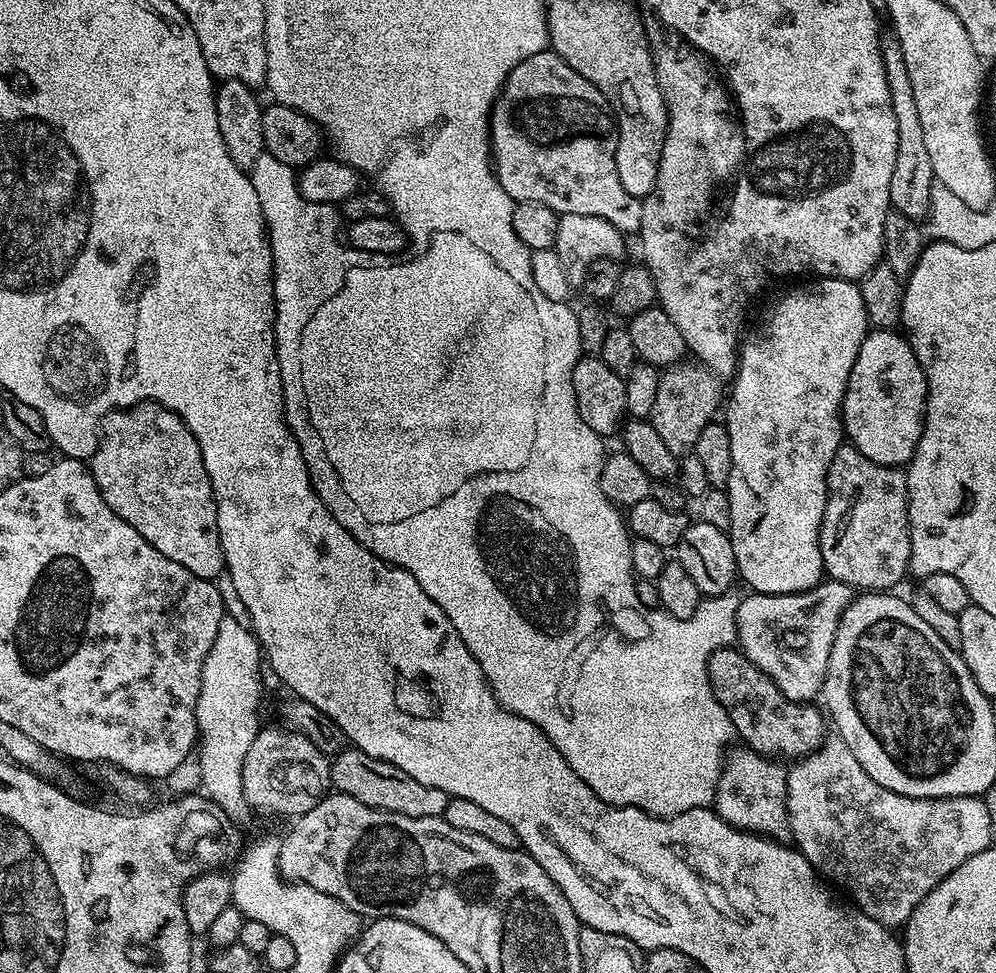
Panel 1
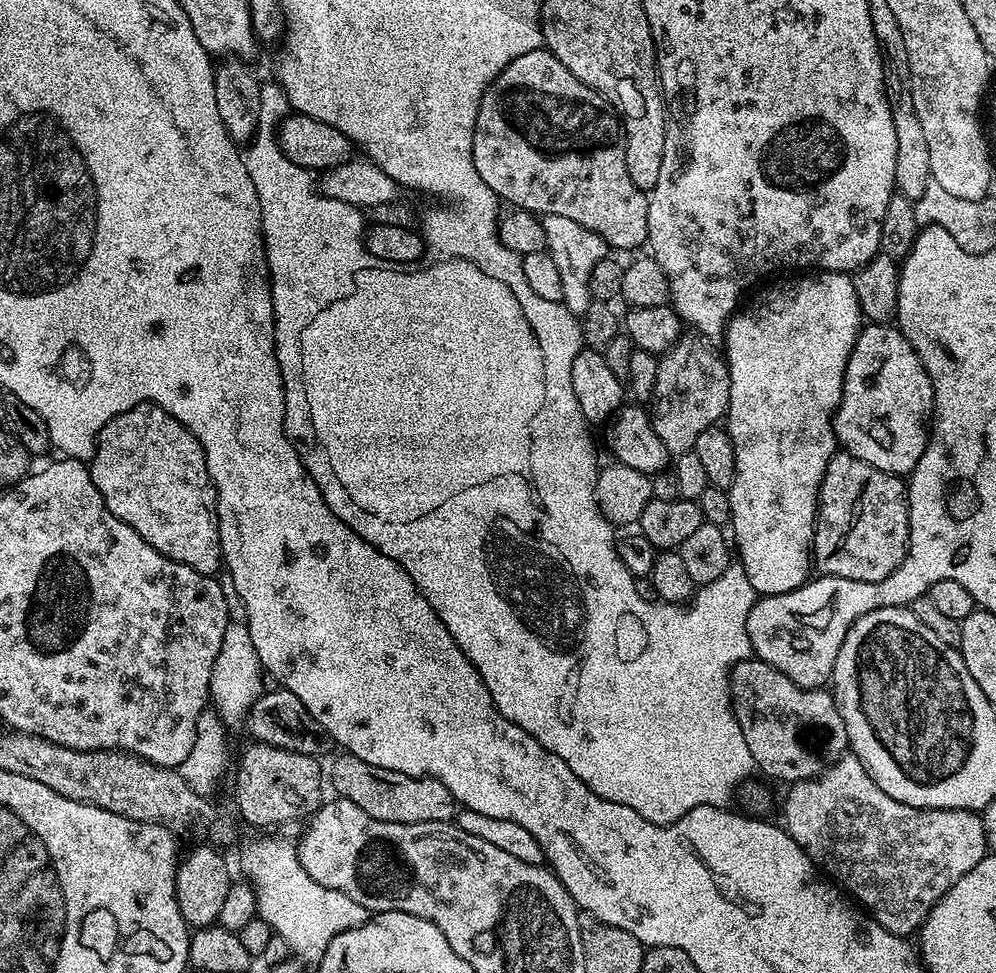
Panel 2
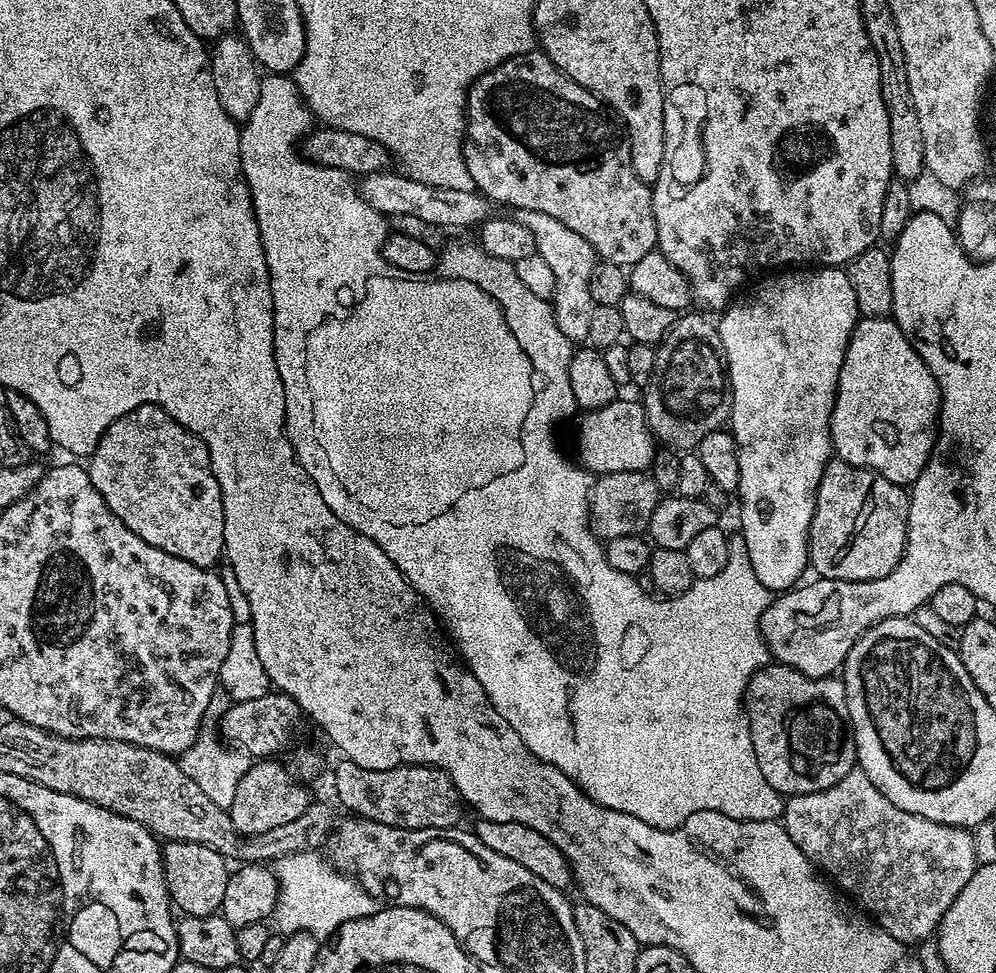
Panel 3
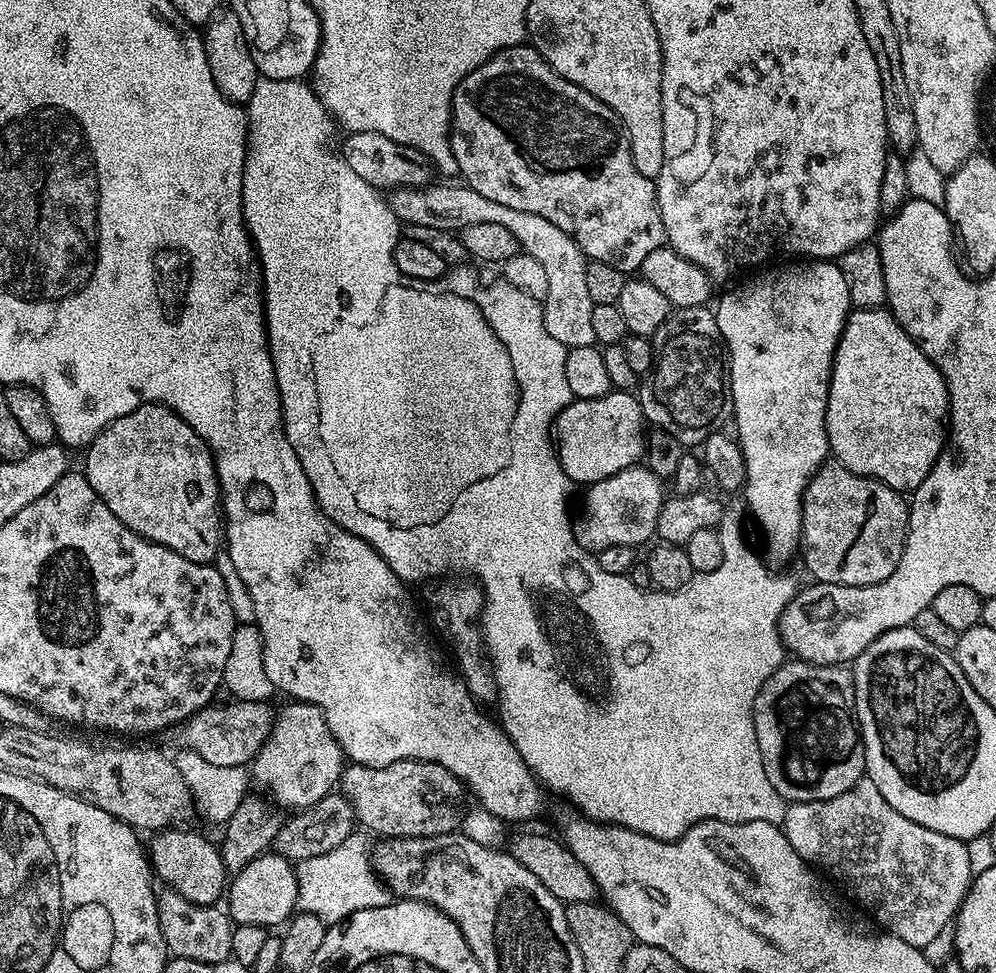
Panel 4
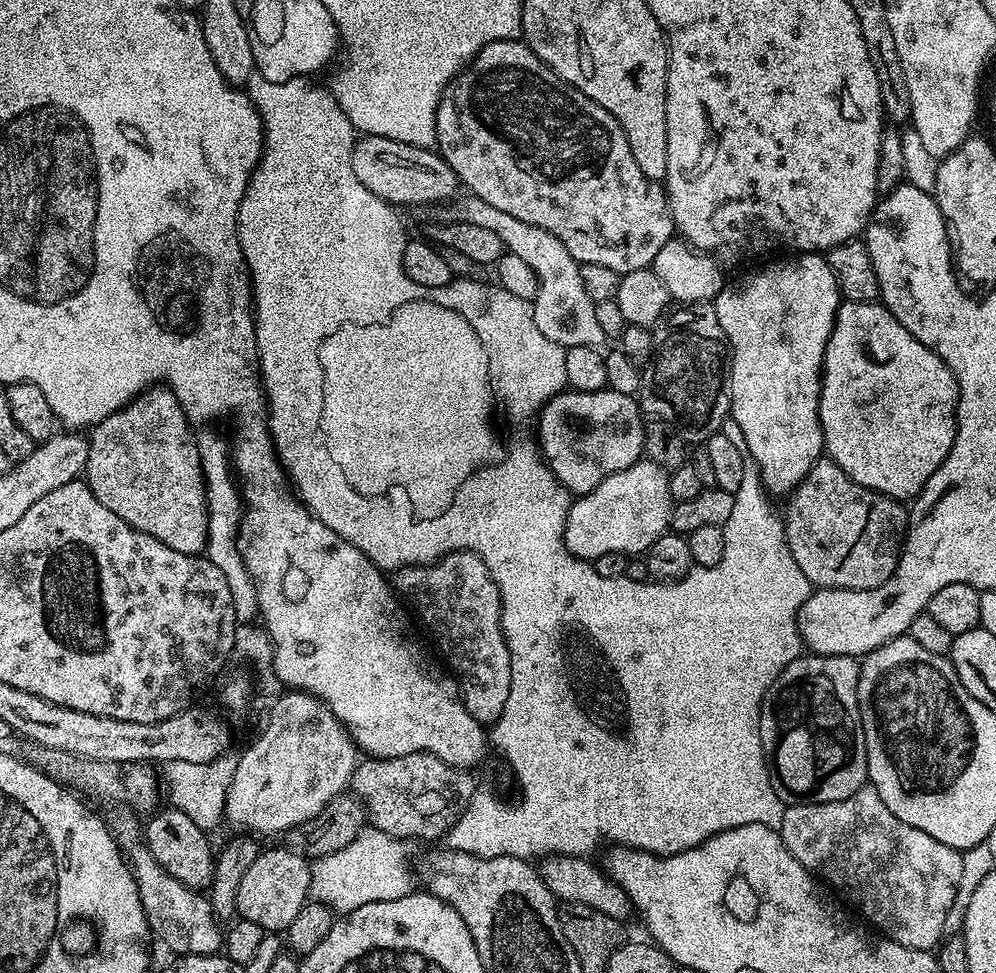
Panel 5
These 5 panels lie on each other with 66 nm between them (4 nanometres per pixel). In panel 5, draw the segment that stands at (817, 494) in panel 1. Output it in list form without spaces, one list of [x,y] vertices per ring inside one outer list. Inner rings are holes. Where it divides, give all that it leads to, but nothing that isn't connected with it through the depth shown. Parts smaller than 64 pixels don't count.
[[[801,252],[789,256],[792,256],[789,260],[776,260],[765,268],[756,268],[733,284],[725,283],[714,299],[718,326],[722,326],[730,345],[730,418],[738,422],[746,438],[747,455],[760,467],[764,487],[773,497],[791,493],[806,478],[810,466],[825,455],[818,414],[820,373],[826,342],[834,330],[836,312],[842,303],[840,287],[830,270],[827,255]]]

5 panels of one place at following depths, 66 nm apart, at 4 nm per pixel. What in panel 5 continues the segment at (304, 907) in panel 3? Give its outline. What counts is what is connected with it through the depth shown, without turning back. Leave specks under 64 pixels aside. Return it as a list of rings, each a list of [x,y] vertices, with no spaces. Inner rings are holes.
[[[365,826],[350,846],[342,846],[342,850],[321,856],[312,864],[311,899],[319,900],[333,913],[347,914],[370,902],[390,902],[407,896],[414,888],[414,868],[408,865],[408,848],[405,841]]]

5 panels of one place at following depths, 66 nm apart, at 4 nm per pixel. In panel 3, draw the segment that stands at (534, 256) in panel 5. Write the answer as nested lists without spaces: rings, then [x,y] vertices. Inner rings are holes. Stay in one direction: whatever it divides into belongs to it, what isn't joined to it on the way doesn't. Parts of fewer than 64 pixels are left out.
[[[392,171],[369,172],[361,179],[364,181],[359,181],[358,184],[360,197],[370,206],[374,206],[374,210],[378,210],[385,218],[391,218],[394,214],[411,214],[442,230],[466,228],[470,224],[479,226],[489,219],[489,201],[475,190],[454,190],[446,186],[434,186],[418,182],[404,175],[403,171]],[[519,209],[514,219],[522,222],[526,230],[534,236],[536,255],[546,258],[550,270],[554,270],[556,292],[551,298],[552,313],[558,322],[558,330],[566,334],[573,342],[584,342],[588,339],[588,314],[592,299],[588,293],[590,270],[598,263],[596,251],[582,238],[582,234],[574,234],[570,226],[562,226],[558,218],[550,218],[550,214],[538,214],[538,210]],[[580,340],[580,341],[579,341]]]

